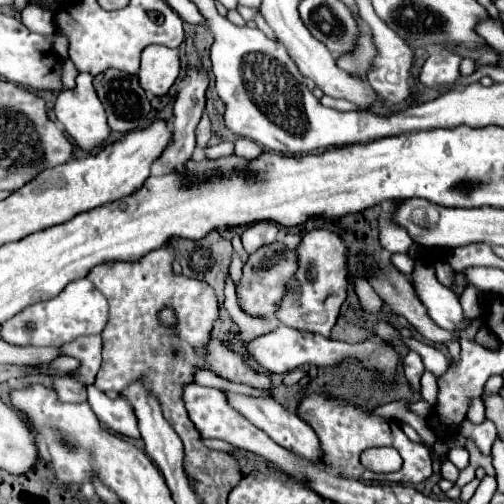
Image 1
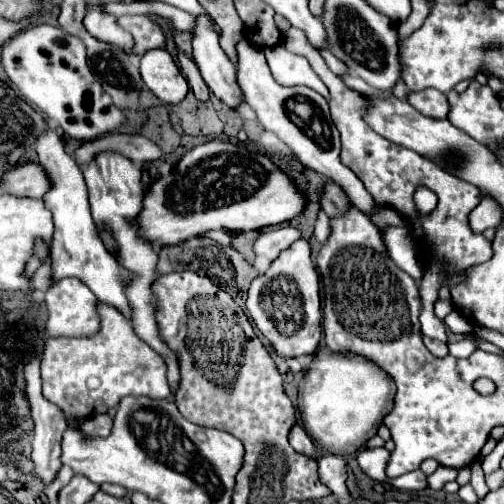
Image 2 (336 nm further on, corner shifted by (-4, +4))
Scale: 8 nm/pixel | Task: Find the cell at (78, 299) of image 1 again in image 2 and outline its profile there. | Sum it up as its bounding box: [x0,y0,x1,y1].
[46,279,100,335]

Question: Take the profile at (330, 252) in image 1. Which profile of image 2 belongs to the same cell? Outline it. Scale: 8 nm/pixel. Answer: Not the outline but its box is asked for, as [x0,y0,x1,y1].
[246,239,322,359]

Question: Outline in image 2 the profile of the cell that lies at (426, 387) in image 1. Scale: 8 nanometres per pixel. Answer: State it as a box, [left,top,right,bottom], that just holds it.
[424,337,448,357]

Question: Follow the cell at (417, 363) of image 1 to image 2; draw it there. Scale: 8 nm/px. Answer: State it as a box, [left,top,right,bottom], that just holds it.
[282,29,492,341]

